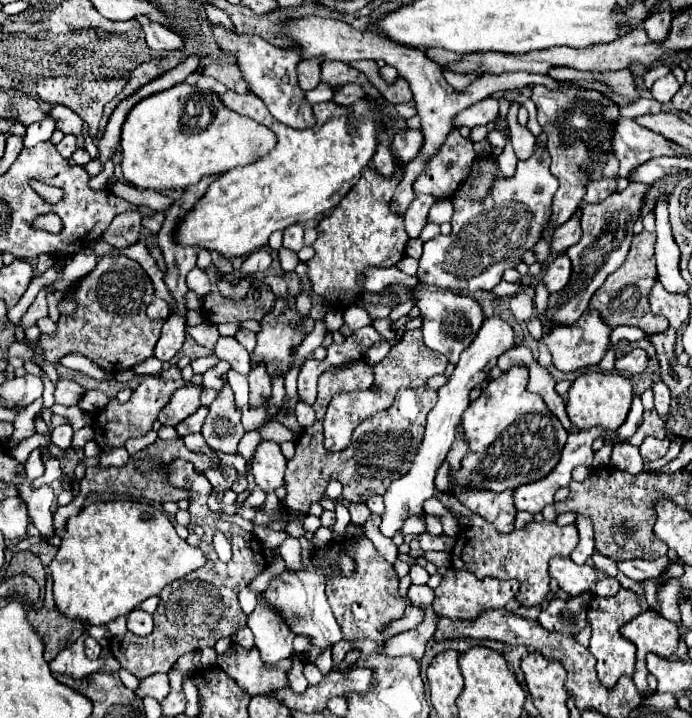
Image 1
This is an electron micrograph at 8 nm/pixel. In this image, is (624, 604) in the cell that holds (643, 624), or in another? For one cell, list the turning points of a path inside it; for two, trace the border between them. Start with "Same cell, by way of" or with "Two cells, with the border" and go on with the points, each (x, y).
Two cells, with the border (632, 678), (636, 664), (637, 649), (632, 641), (626, 639), (620, 633), (620, 627), (629, 623), (634, 617), (649, 610)

